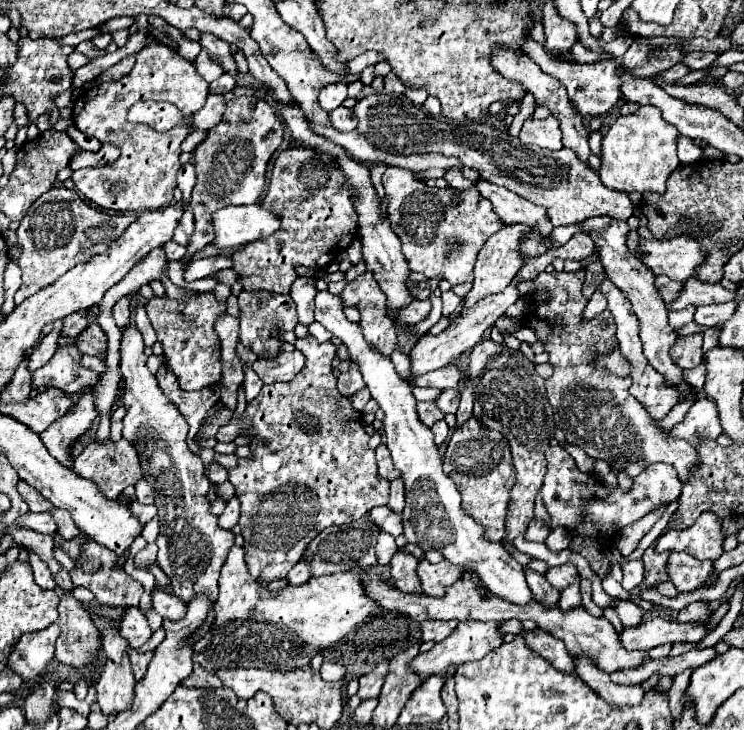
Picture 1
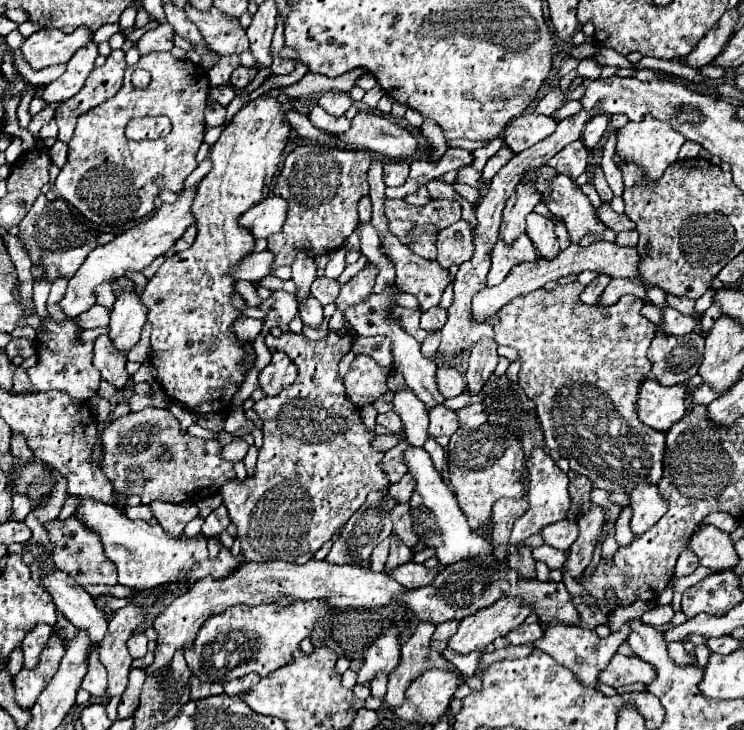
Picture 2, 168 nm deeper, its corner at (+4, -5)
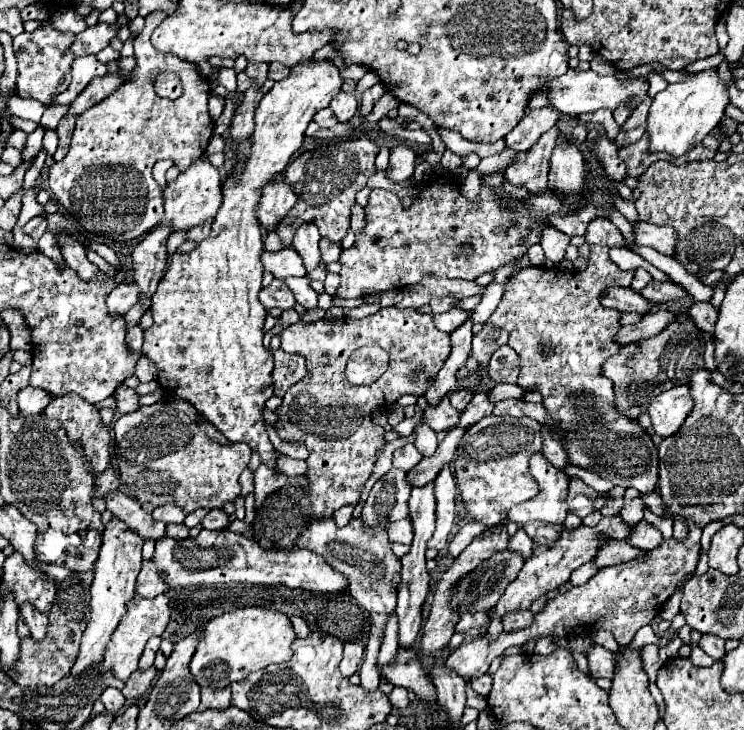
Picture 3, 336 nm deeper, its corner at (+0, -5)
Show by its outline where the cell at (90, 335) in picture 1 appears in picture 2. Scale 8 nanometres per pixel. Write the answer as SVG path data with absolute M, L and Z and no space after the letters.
M100 335L94 341L94 367L102 373L102 379L110 381L114 387L124 389L128 379L126 379L126 359L114 351L114 343L110 343L108 335Z

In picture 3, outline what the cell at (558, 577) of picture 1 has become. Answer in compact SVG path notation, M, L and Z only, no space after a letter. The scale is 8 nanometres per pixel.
M606 543L606 547L598 551L598 559L594 559L594 563L598 567L610 567L610 565L618 565L618 563L626 563L626 561L642 559L642 557L644 557L644 551L628 543Z

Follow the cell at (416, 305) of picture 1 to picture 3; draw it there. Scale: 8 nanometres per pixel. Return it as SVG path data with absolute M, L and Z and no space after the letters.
M450 309L450 311L446 311L446 313L434 315L436 327L438 327L440 331L446 331L446 333L456 331L466 319L468 319L468 313L462 311L462 309Z

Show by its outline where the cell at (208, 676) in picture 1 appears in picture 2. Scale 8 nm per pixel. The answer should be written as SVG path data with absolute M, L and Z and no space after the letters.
M190 677L190 695L192 699L202 699L210 695L220 695L224 689L220 683L200 683L198 677Z

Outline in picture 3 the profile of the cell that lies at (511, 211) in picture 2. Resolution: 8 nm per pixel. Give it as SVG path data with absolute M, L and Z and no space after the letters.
M552 127L550 131L542 133L538 143L528 151L526 159L512 163L506 169L506 179L512 185L524 185L530 193L538 193L548 187L548 163L550 153L556 147L556 139L560 135L558 127Z

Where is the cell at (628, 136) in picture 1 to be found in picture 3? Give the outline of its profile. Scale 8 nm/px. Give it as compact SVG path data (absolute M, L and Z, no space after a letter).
M710 67L696 75L690 75L682 83L669 84L656 95L648 113L650 149L666 151L672 157L684 155L692 145L700 143L720 123L728 103L728 83L720 79L718 67Z

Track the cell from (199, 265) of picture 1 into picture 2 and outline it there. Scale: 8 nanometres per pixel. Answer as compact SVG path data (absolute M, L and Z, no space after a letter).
M262 251L262 253L250 253L246 255L232 271L230 275L236 279L246 279L246 281L258 281L262 277L266 277L270 273L270 253Z

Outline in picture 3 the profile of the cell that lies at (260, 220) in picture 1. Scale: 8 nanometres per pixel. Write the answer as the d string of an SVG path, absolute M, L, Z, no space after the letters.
M272 181L262 189L262 197L258 201L258 221L264 231L276 229L282 217L296 205L298 197L294 189L284 181Z

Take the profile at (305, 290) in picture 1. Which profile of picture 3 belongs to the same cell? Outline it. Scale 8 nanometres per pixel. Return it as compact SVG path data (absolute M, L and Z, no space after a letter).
M302 223L294 235L292 247L298 251L298 255L304 259L306 269L312 271L320 263L320 249L318 249L320 233L314 223Z

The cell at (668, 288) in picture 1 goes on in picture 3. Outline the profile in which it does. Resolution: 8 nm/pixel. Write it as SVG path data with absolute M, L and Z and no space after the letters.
M696 303L690 309L690 317L700 331L708 333L714 339L714 325L718 319L718 309L714 309L710 303Z

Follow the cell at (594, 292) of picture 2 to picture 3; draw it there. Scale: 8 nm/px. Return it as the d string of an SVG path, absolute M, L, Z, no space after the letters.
M610 287L610 291L606 293L606 299L602 299L602 305L618 309L618 311L638 313L638 315L646 315L652 309L650 303L642 299L640 293L636 293L634 289L624 289L624 287Z

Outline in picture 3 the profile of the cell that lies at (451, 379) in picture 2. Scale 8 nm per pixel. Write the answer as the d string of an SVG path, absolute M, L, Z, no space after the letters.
M458 391L458 393L454 393L454 395L450 395L450 403L454 405L454 409L458 409L458 411L464 411L466 409L466 405L470 403L470 399L472 399L472 393L468 393L468 391Z

